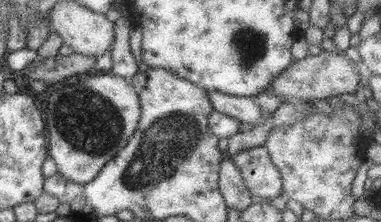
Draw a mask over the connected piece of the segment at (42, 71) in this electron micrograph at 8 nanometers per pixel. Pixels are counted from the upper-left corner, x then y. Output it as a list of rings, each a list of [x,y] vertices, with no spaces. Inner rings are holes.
[[[71,53],[67,56],[50,56],[42,59],[34,57],[36,68],[29,72],[30,80],[42,80],[44,83],[55,83],[62,78],[74,76],[81,72],[89,72],[94,69],[94,56],[84,56],[79,53]]]

